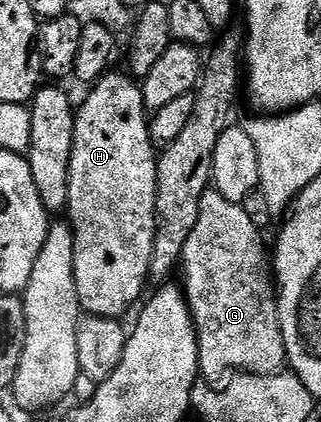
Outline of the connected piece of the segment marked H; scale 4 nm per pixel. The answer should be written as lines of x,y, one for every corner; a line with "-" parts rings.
106,72
92,86
93,89
85,97
82,105
75,109
75,135
71,147
71,167
69,168
69,203
67,206
68,220
73,230
73,262
75,263
75,287
79,291
79,303
82,310
91,317
115,317
124,318
124,313
136,303
142,300
141,292
145,289
145,281
150,280
149,268
153,258
155,247
155,235
157,234
157,158
158,150
152,139
149,138
149,117
145,107
145,100
141,94
140,84
128,72

